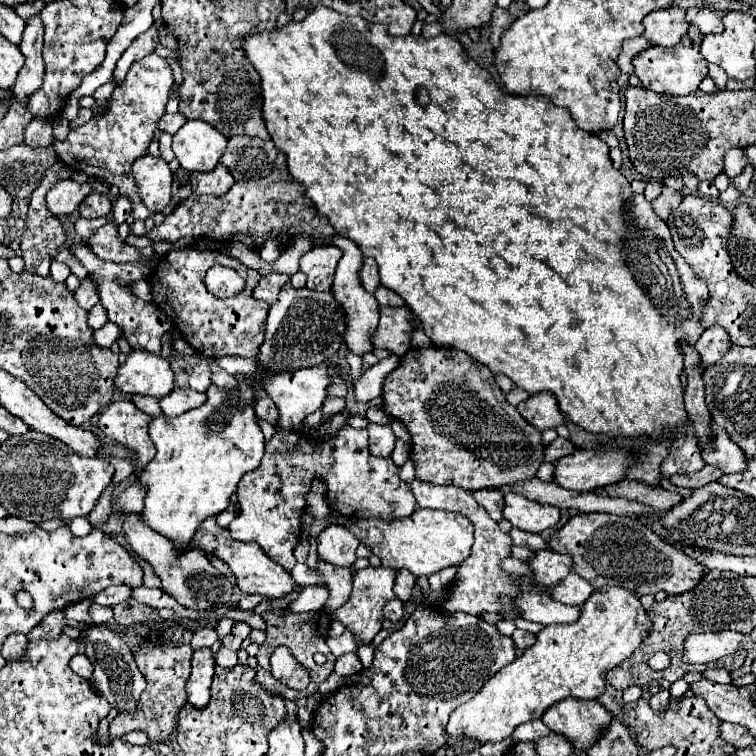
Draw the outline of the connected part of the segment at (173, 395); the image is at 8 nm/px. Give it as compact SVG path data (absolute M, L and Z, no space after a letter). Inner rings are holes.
M175 388L173 392L169 392L167 396L159 398L161 410L167 416L179 416L191 408L197 408L205 402L205 396L201 392L195 392L193 388Z

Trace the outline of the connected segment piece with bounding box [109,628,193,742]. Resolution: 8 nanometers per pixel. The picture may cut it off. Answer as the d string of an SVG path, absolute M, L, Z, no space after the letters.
M159 628L149 630L149 636L145 638L145 642L139 644L137 650L133 650L133 658L137 662L137 668L141 670L141 674L147 680L147 688L143 690L143 694L137 702L137 710L133 714L119 712L113 718L113 722L109 724L109 738L111 740L117 740L133 730L145 732L149 736L149 740L153 740L153 742L167 742L169 740L169 736L173 734L175 724L177 724L177 714L187 700L185 684L191 674L191 664L189 664L191 654L193 654L191 644L173 646L169 642L163 642Z

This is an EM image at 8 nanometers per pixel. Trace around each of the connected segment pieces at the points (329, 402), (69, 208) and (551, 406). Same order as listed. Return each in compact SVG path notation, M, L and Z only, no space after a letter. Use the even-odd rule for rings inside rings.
M327 398L325 402L323 402L323 408L321 408L321 412L323 412L323 418L329 418L329 416L333 416L333 414L337 414L337 412L341 412L345 408L345 400L343 398Z
M59 180L49 192L47 192L47 208L53 216L71 214L79 204L85 200L85 196L91 194L91 186L73 182L73 180Z
M531 394L525 402L517 406L517 410L527 422L531 422L539 430L565 424L565 414L561 414L557 398L553 398L553 394Z

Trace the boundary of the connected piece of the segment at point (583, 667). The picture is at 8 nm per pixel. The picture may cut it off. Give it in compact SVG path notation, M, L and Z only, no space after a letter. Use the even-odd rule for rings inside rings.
M603 586L601 590L595 590L585 604L581 606L581 618L569 626L545 626L535 638L535 644L529 646L529 650L525 650L521 654L521 658L517 656L509 666L505 666L505 670L499 670L475 696L473 700L461 704L449 718L447 724L447 732L449 732L449 744L453 744L455 740L459 740L459 736L469 736L479 740L479 744L485 742L499 742L507 736L511 736L513 728L529 722L533 718L541 718L541 714L553 706L555 702L567 698L567 696L575 696L575 698L597 698L605 692L605 674L609 670L613 670L613 666L619 666L625 658L629 658L637 646L641 646L641 642L649 636L651 630L651 618L647 614L647 610L643 608L643 604L639 602L639 598L635 594L629 594L629 590L621 590L621 588L613 588L613 586Z

